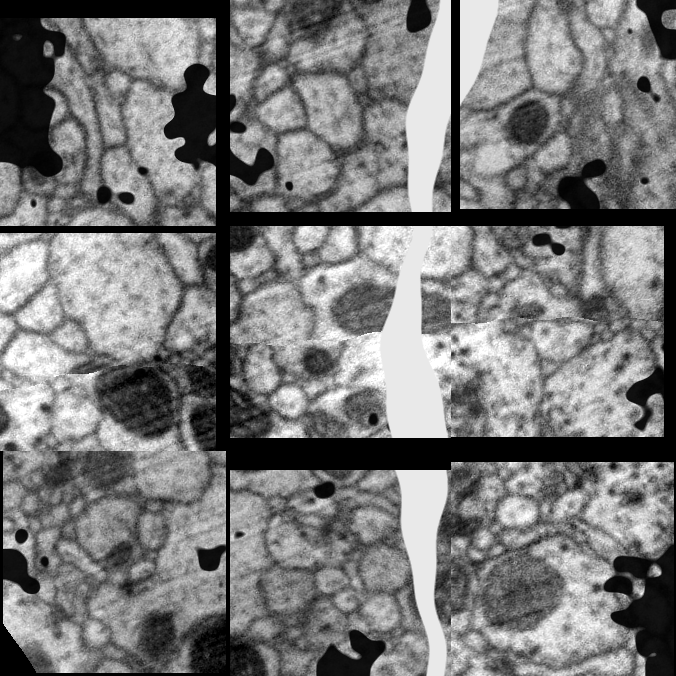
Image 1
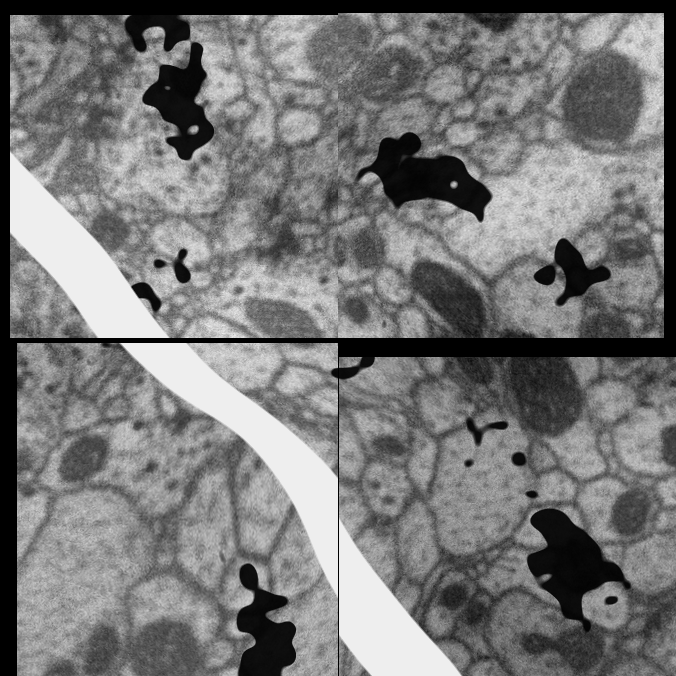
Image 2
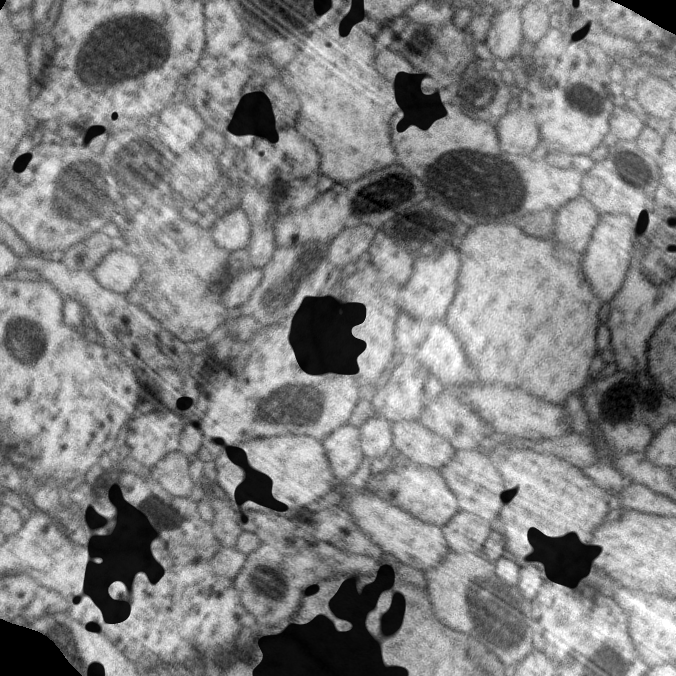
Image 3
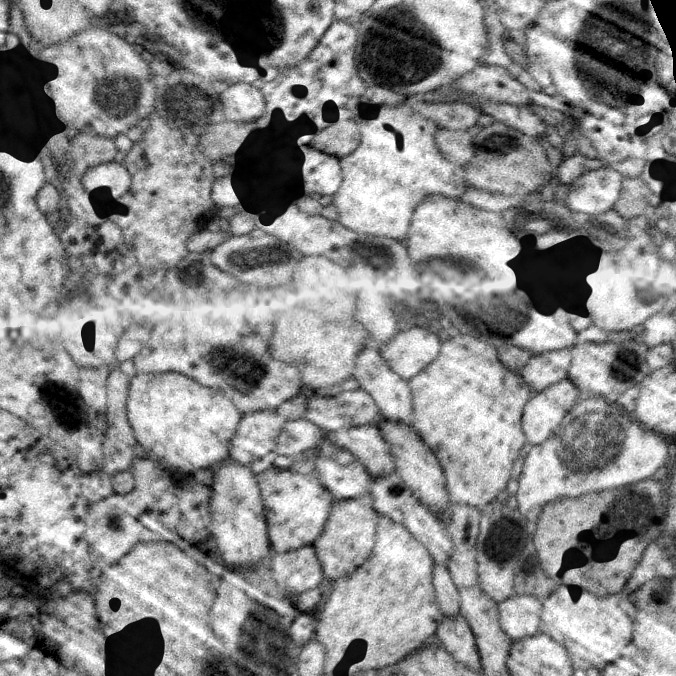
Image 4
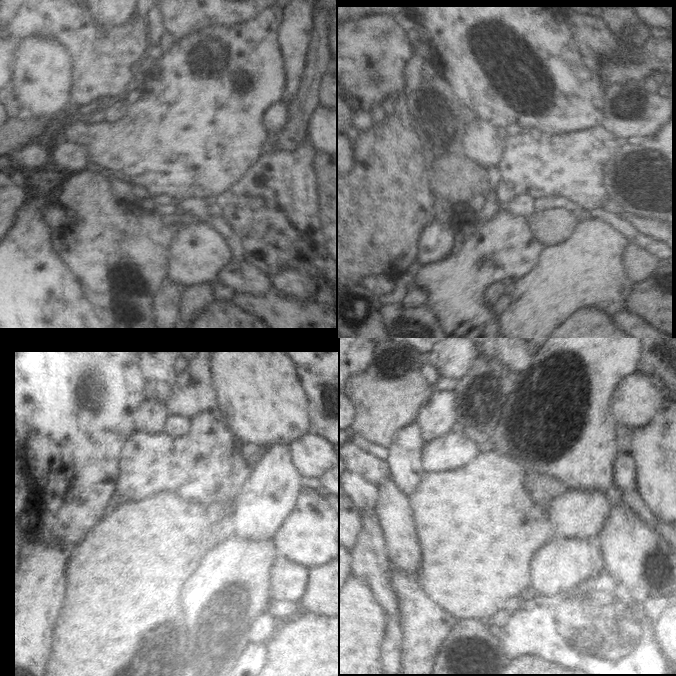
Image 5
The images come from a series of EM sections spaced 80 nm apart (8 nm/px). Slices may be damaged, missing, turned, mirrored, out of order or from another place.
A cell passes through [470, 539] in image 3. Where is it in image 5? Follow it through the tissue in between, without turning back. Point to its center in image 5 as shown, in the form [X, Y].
[289, 579]

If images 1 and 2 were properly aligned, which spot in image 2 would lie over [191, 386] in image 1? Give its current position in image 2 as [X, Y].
[493, 371]

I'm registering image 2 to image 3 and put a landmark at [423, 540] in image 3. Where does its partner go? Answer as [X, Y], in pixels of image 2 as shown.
[211, 533]

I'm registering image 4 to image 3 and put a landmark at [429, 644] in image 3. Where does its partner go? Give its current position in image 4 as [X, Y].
[189, 638]

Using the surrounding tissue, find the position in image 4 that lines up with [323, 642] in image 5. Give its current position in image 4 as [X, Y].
[358, 605]

